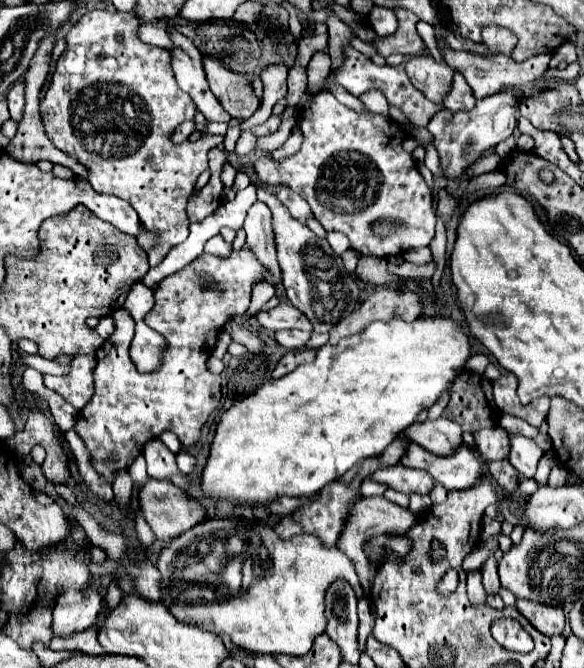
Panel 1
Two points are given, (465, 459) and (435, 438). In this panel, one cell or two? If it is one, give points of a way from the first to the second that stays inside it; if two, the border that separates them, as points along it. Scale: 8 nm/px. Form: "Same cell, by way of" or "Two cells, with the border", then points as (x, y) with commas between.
Two cells, with the border (413, 443), (418, 444), (418, 446), (428, 450), (433, 455), (441, 457), (453, 456), (463, 446)

